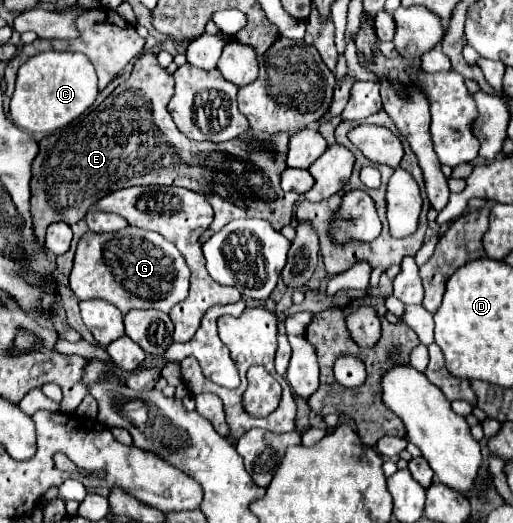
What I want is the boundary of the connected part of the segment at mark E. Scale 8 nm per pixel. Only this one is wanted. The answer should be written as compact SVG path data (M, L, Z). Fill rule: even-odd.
M144 53L142 57L136 59L130 77L128 77L124 83L120 83L120 85L118 85L118 87L116 87L116 89L114 89L94 111L88 111L86 115L78 117L76 121L72 121L72 123L66 125L64 129L58 129L56 133L44 137L44 139L38 143L38 145L40 145L40 151L38 151L36 159L32 161L32 185L30 185L30 189L32 189L30 205L32 205L32 221L34 221L34 237L36 237L36 241L44 243L44 233L46 233L46 227L48 227L50 223L54 223L54 221L64 221L64 223L70 223L70 225L72 225L72 223L84 219L86 211L88 211L98 199L102 199L104 195L108 195L108 193L112 193L112 191L118 191L118 189L124 189L124 187L132 187L132 185L176 185L176 187L192 189L192 191L198 191L198 193L204 193L206 197L210 197L208 203L210 203L212 209L214 209L214 223L212 223L212 225L208 227L208 231L200 237L200 243L204 243L208 237L212 237L212 233L220 231L220 229L222 229L226 223L230 223L232 219L240 219L240 217L260 217L260 219L266 219L266 221L272 223L272 227L274 227L276 231L280 231L282 227L286 227L286 225L292 221L294 207L296 207L296 203L298 203L298 195L296 195L296 193L284 193L284 191L280 189L280 175L282 175L282 171L286 169L286 163L284 163L284 161L286 161L286 151L288 151L288 133L272 135L272 137L268 137L266 143L256 145L256 147L250 147L250 145L246 145L246 143L240 141L240 139L232 139L232 141L226 141L226 143L198 143L198 141L192 141L192 139L184 137L184 133L180 133L180 129L176 129L176 125L174 125L174 121L172 121L172 117L170 117L170 113L168 113L168 101L170 101L172 95L174 95L174 77L168 75L168 71L162 69L162 67L158 65L154 53ZM206 153L208 153L208 159L202 161L202 157L204 157Z

